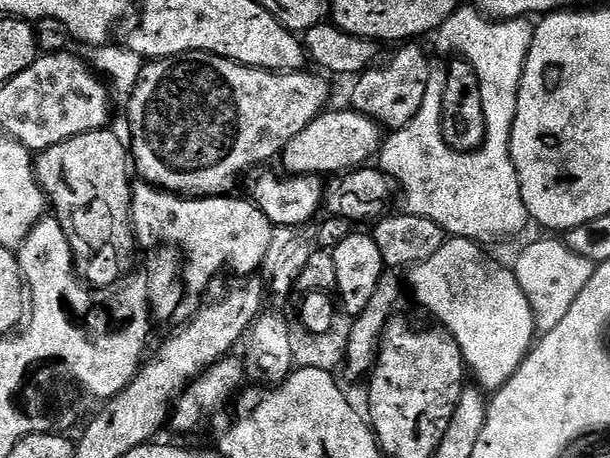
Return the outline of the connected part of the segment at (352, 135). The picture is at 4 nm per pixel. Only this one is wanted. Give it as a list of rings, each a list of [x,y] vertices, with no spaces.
[[[324,111],[319,114],[301,135],[294,137],[283,148],[281,162],[288,174],[291,175],[342,175],[350,170],[357,169],[368,164],[367,161],[376,156],[381,149],[381,127],[372,117],[364,113],[346,111],[347,113],[331,113]]]

